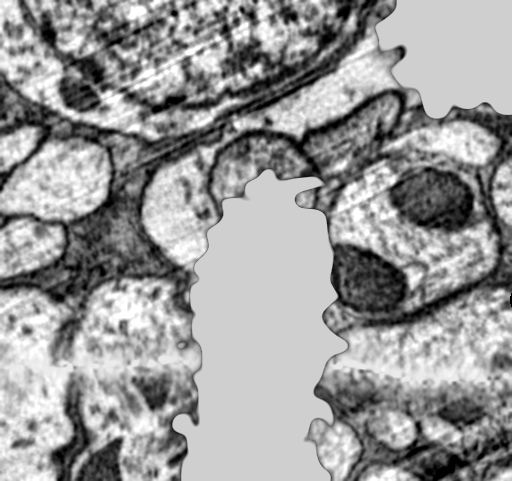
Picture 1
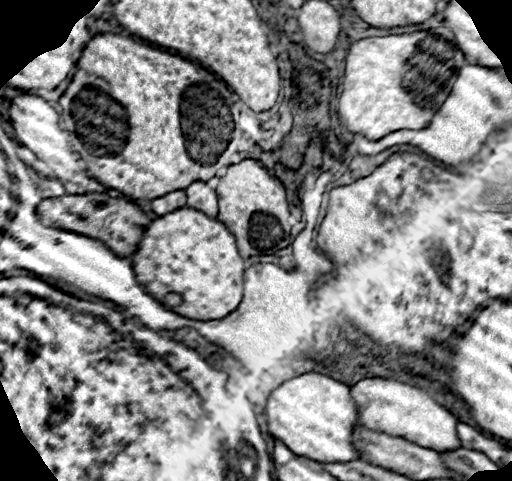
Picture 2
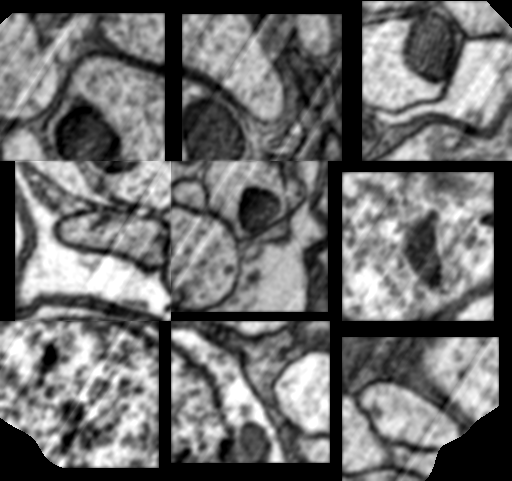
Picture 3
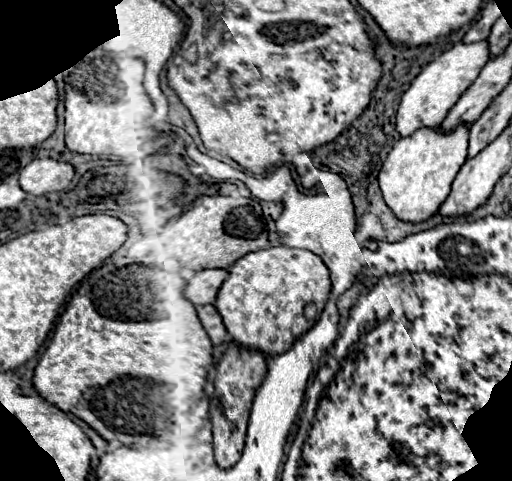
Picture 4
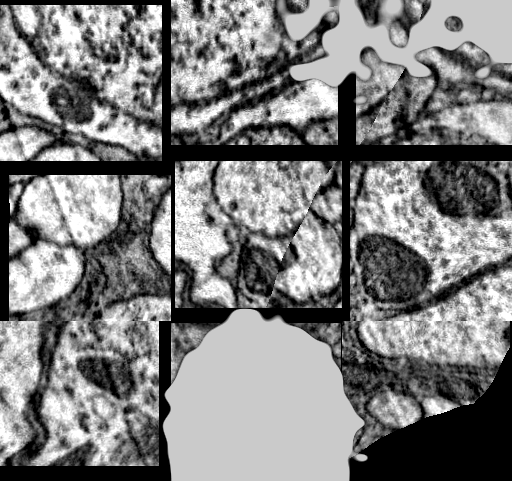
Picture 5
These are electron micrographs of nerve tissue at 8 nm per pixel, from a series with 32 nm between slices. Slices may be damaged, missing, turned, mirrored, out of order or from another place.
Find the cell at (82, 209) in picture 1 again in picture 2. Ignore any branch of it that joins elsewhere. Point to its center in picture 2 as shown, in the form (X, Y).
(313, 414)

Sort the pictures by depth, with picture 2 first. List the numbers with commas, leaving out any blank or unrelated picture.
2, 4, 5, 3, 1

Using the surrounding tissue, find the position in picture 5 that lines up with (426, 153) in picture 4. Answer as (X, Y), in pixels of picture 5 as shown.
(65, 214)

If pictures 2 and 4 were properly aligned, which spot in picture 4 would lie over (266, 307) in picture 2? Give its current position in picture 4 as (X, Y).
(318, 232)

